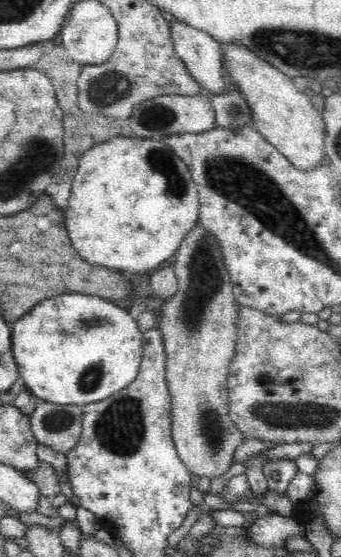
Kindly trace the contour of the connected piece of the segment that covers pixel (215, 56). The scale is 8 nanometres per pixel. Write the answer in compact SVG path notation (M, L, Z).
M176 18L171 24L171 38L175 52L182 58L190 74L200 84L200 89L206 94L217 94L225 88L223 78L222 53L220 53L221 42L216 41L210 34L190 27L186 22Z

